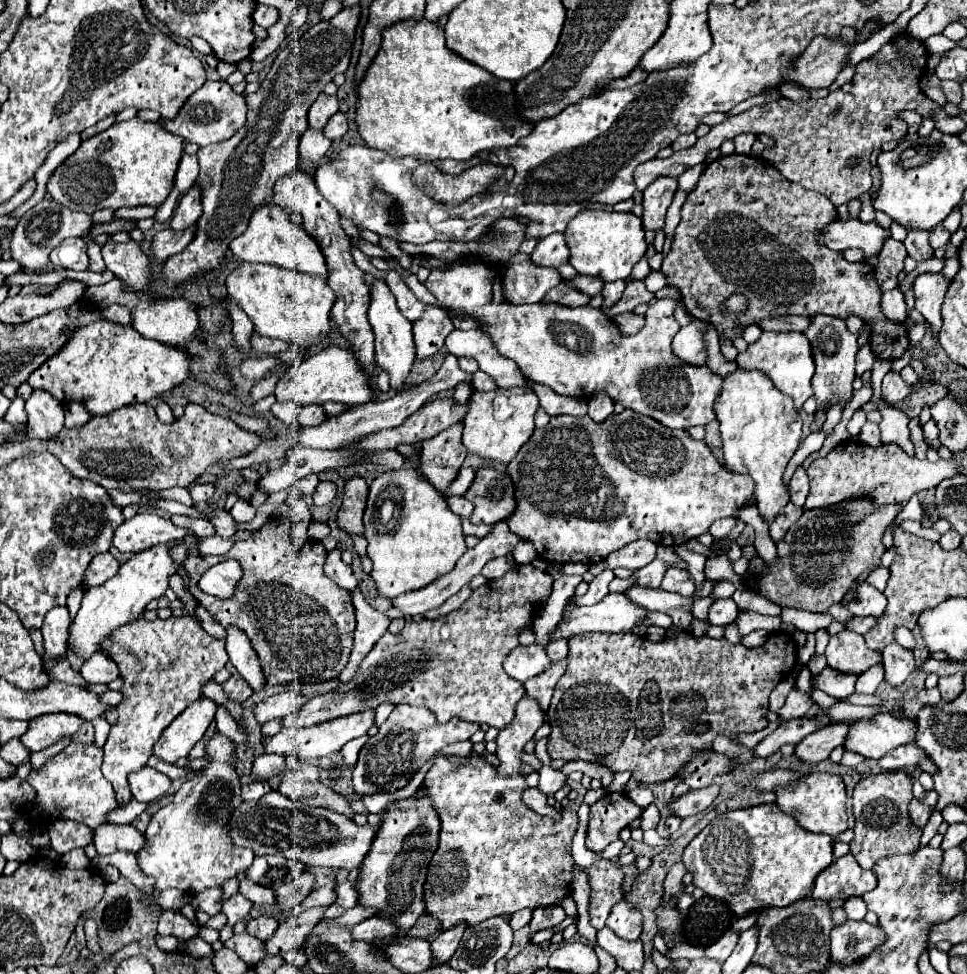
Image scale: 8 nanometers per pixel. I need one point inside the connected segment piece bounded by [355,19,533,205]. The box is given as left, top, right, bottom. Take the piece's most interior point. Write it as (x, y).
(417, 98)

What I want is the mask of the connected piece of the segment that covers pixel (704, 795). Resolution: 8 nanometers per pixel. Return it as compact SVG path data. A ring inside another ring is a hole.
M713 783L709 785L707 789L701 789L701 791L689 791L687 795L681 795L677 799L671 801L671 809L675 811L675 815L679 817L691 817L691 815L697 815L697 813L703 813L719 795L719 785Z

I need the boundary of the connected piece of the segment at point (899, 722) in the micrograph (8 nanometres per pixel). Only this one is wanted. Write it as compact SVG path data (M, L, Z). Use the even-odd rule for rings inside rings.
M877 713L871 719L849 723L845 749L865 759L881 759L891 749L915 741L917 725L913 719L895 719L889 713Z

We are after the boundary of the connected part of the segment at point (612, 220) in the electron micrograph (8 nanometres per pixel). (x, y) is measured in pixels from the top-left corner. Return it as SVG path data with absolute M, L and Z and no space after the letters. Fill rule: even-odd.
M585 209L581 215L571 219L565 229L565 241L571 251L569 263L579 275L599 277L603 283L629 279L633 265L645 255L645 231L641 219L633 213L615 213L615 211L597 211Z

